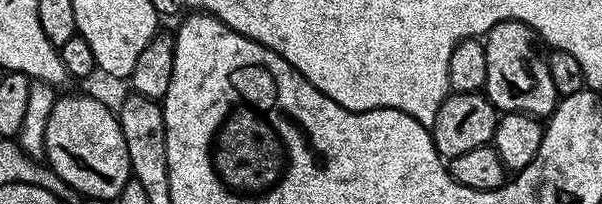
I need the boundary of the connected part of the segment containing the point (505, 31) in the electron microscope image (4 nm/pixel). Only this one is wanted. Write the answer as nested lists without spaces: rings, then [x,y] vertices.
[[[500,21],[483,38],[484,50],[486,51],[486,83],[483,92],[488,101],[501,114],[528,113],[537,119],[547,119],[556,110],[558,94],[554,82],[550,80],[550,71],[545,54],[536,50],[538,38],[528,26],[520,21]]]

